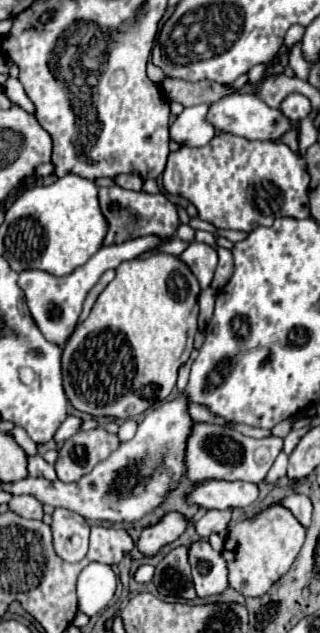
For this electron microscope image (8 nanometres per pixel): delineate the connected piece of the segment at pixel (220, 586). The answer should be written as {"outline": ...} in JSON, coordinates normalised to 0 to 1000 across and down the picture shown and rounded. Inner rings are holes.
{"outline":[[[647,855],[597,861],[591,889],[603,896],[603,918],[622,943],[691,940],[709,934],[709,889],[691,874],[659,867]]]}

